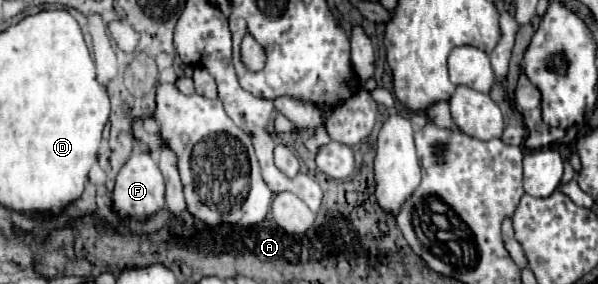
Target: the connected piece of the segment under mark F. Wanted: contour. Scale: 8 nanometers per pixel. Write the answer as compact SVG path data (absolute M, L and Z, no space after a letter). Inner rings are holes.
M133 151L133 155L129 157L129 161L121 167L117 181L115 181L115 189L111 193L111 203L113 203L113 211L121 217L121 219L137 219L137 221L147 221L151 215L155 215L157 211L163 209L165 205L165 181L163 175L157 167L157 163L153 161L153 157L145 151Z

